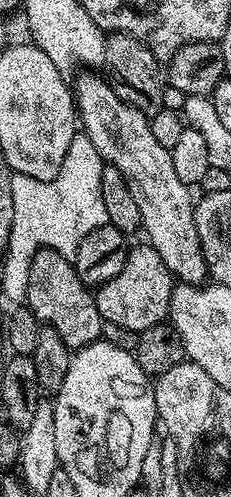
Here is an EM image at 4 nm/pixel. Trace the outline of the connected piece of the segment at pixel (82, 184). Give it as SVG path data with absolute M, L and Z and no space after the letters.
M82 131L77 132L70 143L65 161L61 165L62 175L66 181L66 191L62 195L62 223L56 223L56 250L63 257L75 258L78 243L98 227L108 224L106 206L102 204L102 171L106 162L98 155L98 147Z

